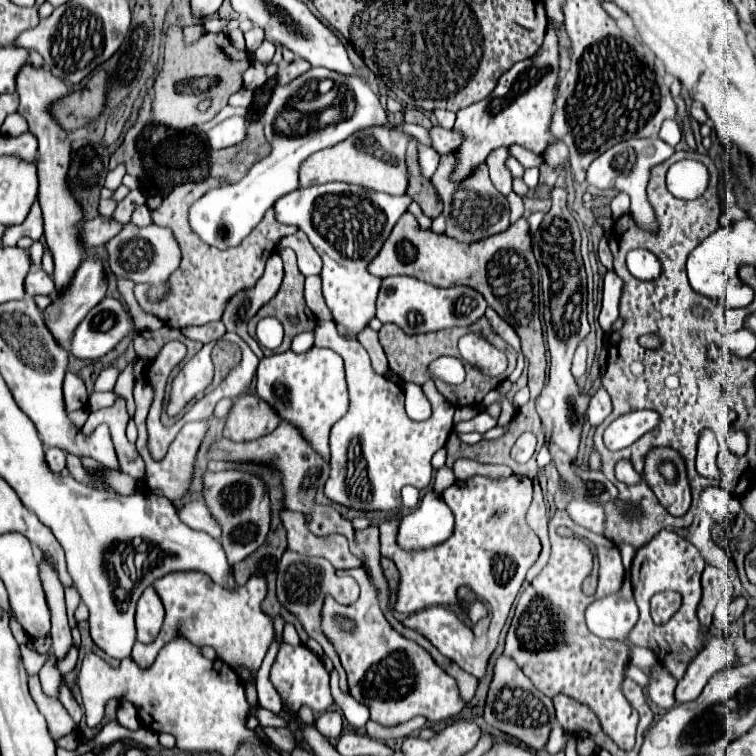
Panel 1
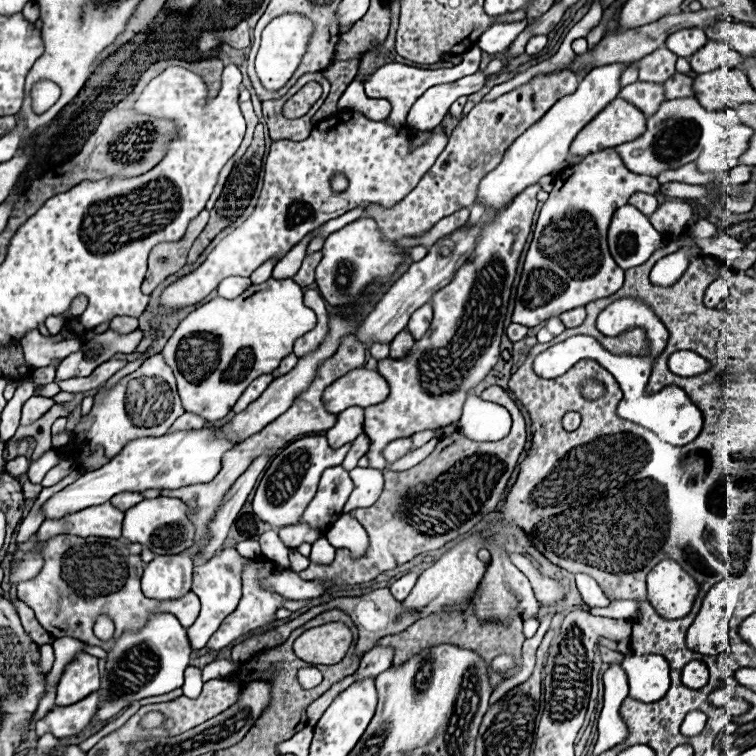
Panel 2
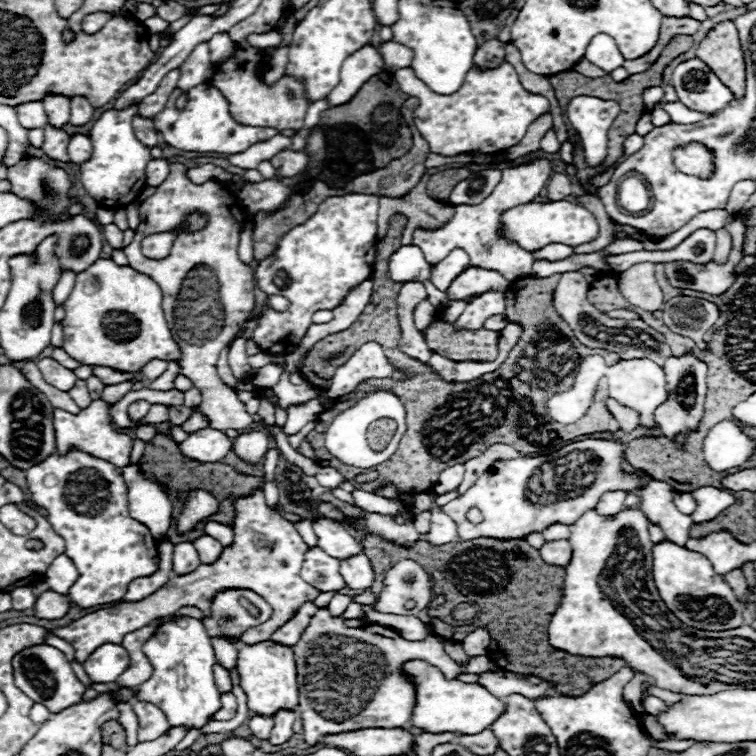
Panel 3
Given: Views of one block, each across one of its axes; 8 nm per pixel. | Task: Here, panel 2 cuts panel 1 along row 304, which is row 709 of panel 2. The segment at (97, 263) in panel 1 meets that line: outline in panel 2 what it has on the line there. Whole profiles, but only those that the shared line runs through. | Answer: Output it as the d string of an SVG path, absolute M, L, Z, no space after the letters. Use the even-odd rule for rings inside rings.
M98 692L70 706L54 706L44 718L36 722L34 730L38 736L44 736L48 732L52 732L52 736L56 738L74 736L90 724L96 706L98 706Z

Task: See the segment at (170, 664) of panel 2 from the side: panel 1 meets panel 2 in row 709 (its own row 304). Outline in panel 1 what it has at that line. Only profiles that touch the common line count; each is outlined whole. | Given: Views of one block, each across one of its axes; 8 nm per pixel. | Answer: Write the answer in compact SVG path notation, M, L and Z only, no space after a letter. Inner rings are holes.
M104 298L76 328L72 354L76 358L98 360L114 350L126 336L136 332L128 308L118 298Z

